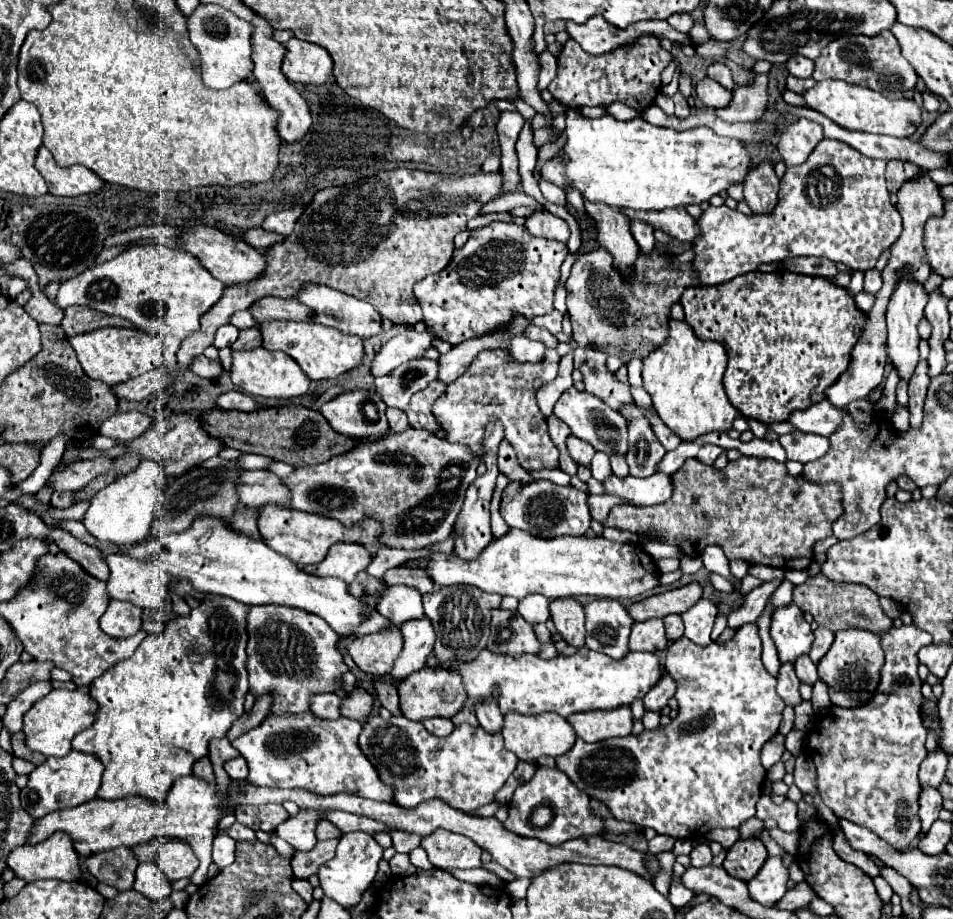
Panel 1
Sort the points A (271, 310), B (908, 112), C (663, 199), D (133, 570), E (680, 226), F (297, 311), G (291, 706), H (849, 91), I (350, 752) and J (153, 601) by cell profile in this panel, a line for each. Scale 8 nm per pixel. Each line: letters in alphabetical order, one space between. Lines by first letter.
A F
B H
C
D J
E
G
I

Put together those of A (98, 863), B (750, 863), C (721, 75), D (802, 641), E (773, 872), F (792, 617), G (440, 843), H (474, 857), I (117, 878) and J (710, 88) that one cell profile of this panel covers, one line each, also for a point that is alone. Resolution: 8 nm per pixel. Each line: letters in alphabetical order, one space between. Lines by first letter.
A I
B
C
D F
E
G H
J

